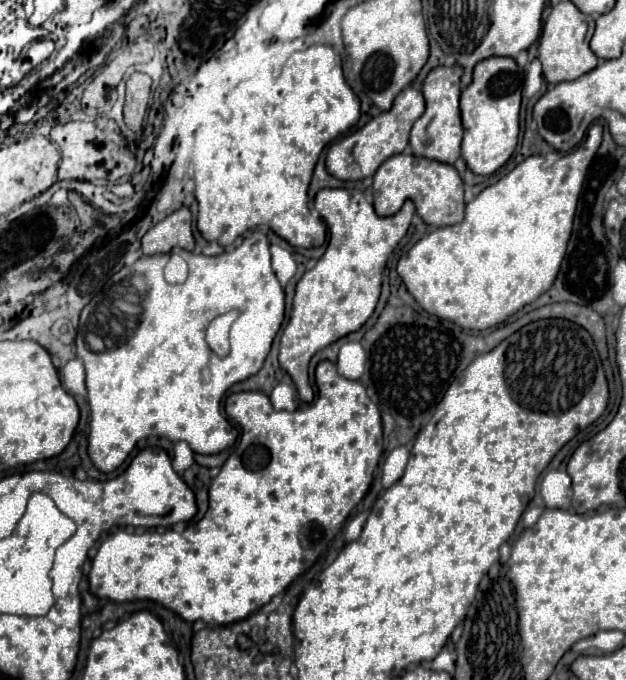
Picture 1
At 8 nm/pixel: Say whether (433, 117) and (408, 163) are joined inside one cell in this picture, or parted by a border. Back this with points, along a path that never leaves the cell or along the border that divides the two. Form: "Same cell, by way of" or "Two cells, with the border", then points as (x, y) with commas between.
Two cells, with the border (408, 150), (410, 150), (411, 153), (414, 154), (414, 156), (427, 158), (428, 160), (437, 160), (438, 162), (444, 162), (444, 164), (454, 165)

